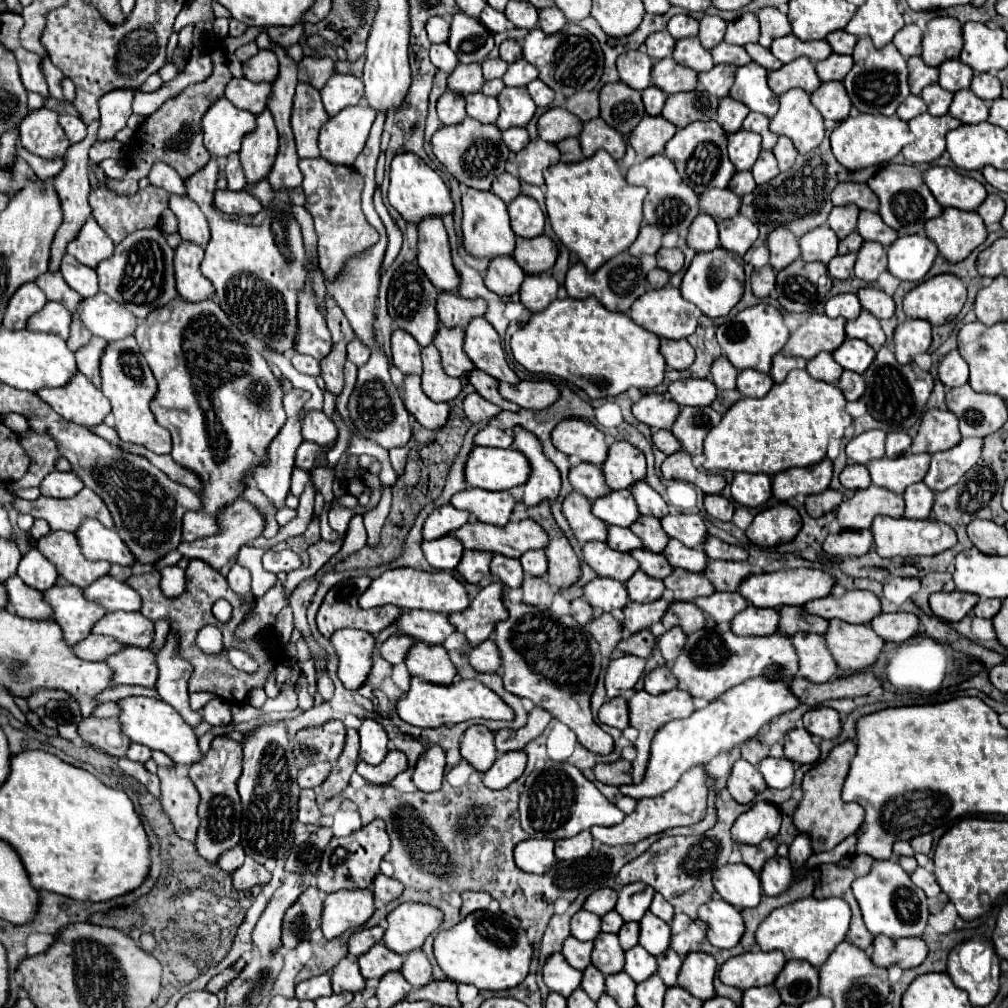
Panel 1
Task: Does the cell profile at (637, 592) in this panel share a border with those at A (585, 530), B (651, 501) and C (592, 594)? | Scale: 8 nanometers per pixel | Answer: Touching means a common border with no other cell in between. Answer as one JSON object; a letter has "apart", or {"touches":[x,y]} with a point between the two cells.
{"A":"apart","B":"apart","C":{"touches":[627,591]}}

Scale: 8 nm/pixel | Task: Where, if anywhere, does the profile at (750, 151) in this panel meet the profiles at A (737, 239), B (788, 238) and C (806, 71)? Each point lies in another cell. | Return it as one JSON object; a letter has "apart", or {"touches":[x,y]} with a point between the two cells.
{"A":"apart","B":"apart","C":"apart"}

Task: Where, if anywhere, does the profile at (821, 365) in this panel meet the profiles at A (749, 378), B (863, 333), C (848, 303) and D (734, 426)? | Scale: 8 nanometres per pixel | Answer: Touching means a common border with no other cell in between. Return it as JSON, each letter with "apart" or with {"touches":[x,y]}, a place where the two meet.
{"A":"apart","B":"apart","C":"apart","D":{"touches":[819,379]}}

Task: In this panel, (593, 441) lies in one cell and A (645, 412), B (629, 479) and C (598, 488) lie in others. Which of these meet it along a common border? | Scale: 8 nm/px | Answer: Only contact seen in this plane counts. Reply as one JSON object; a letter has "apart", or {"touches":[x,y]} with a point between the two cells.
{"A":"apart","B":{"touches":[606,454]},"C":{"touches":[591,463]}}

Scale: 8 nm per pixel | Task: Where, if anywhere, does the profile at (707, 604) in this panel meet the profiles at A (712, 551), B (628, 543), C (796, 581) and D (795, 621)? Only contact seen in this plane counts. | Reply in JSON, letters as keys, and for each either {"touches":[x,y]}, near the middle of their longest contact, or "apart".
{"A":"apart","B":"apart","C":{"touches":[743,597]},"D":"apart"}

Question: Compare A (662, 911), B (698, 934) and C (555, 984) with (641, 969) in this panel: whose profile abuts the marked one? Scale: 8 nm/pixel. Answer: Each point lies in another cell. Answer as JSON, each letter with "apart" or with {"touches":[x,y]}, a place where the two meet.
{"A":"apart","B":"apart","C":"apart"}

